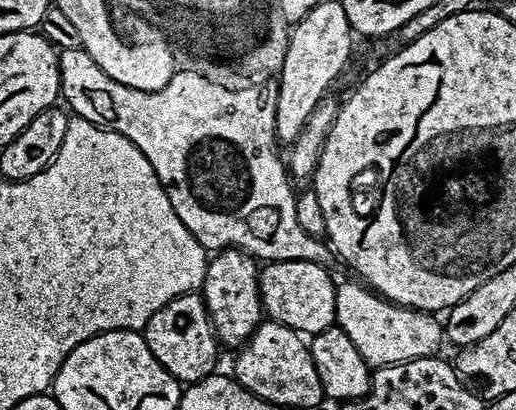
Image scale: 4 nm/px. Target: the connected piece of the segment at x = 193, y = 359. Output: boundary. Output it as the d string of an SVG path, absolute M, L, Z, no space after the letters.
M199 293L183 294L158 308L144 325L142 333L150 352L154 352L154 360L182 384L201 382L217 369L216 329L212 327L208 309Z

